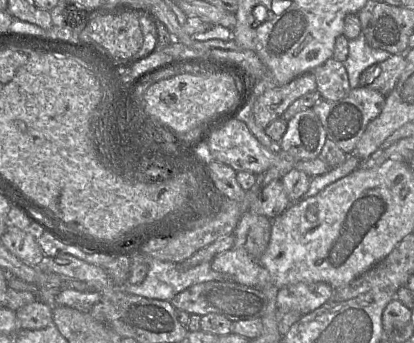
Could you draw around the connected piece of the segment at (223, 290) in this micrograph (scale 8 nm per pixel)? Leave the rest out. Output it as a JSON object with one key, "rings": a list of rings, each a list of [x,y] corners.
{"rings":[[[233,280],[208,281],[195,284],[177,294],[170,303],[176,310],[204,316],[220,314],[231,322],[261,318],[266,310],[267,300],[261,289],[248,287]]]}

